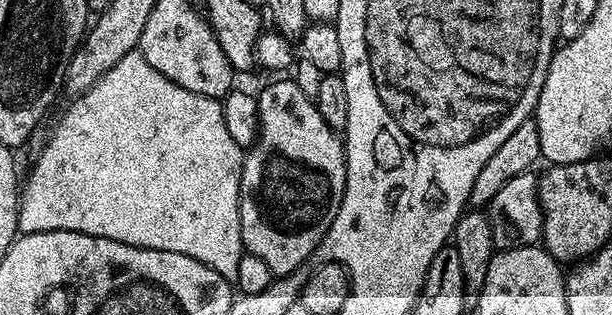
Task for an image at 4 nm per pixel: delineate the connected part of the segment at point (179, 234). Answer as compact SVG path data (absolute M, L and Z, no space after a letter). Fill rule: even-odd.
M138 50L130 51L128 55L121 57L121 61L113 65L113 69L109 69L88 91L74 96L70 102L67 112L60 117L55 132L46 136L31 176L28 179L26 176L19 204L20 232L32 235L46 231L76 231L105 237L109 241L121 241L125 245L141 249L185 253L185 257L193 257L201 261L201 265L209 265L209 269L221 273L221 277L234 281L237 268L241 265L241 257L245 254L239 220L239 182L245 151L237 145L237 141L233 141L233 137L229 137L229 129L225 129L222 102L205 97L201 93L189 93L189 89L181 89L181 85L169 81L169 77L161 77L161 73L157 73L157 69L153 69L153 65L149 65L149 61L145 61L145 57L140 55Z

